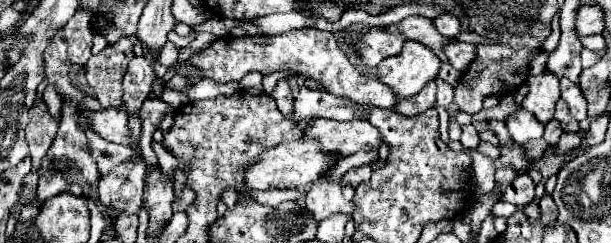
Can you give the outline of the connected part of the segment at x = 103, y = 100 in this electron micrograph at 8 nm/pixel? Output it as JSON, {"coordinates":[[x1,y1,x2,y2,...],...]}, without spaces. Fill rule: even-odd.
{"coordinates":[[124,37,116,43,110,43,102,53,92,55,84,65,88,85,104,109,120,109,124,95,122,77,124,71,128,71,132,57,132,41]]}

